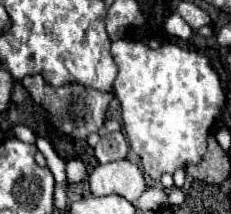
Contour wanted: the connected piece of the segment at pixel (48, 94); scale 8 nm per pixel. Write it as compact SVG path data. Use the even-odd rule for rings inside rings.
M28 75L28 77L22 79L22 85L28 89L32 99L48 111L54 127L58 131L66 133L66 135L72 135L74 139L86 139L90 133L96 133L102 127L104 113L108 109L110 99L112 99L112 93L92 91L92 89L80 87L76 83L70 83L70 85L64 85L64 87L48 87L44 83L42 75L32 75L32 77Z

